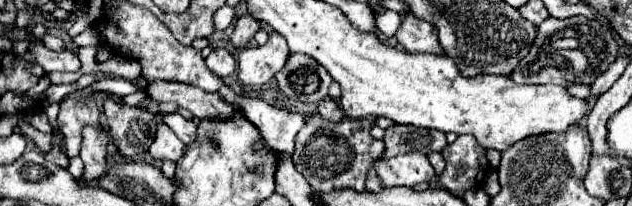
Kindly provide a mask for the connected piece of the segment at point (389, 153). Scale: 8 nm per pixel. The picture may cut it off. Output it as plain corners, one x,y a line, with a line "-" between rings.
394,124
386,130
384,144
386,144
384,156
392,158
398,154
406,154
406,152
422,152
422,154
442,152
448,142
446,142
446,136
438,130
430,132
426,128

